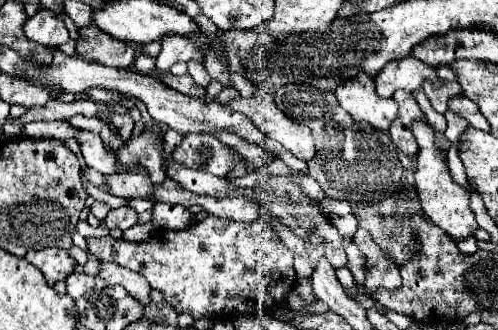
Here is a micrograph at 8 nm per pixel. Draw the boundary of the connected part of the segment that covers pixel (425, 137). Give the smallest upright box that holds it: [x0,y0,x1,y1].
[412,120,478,240]

